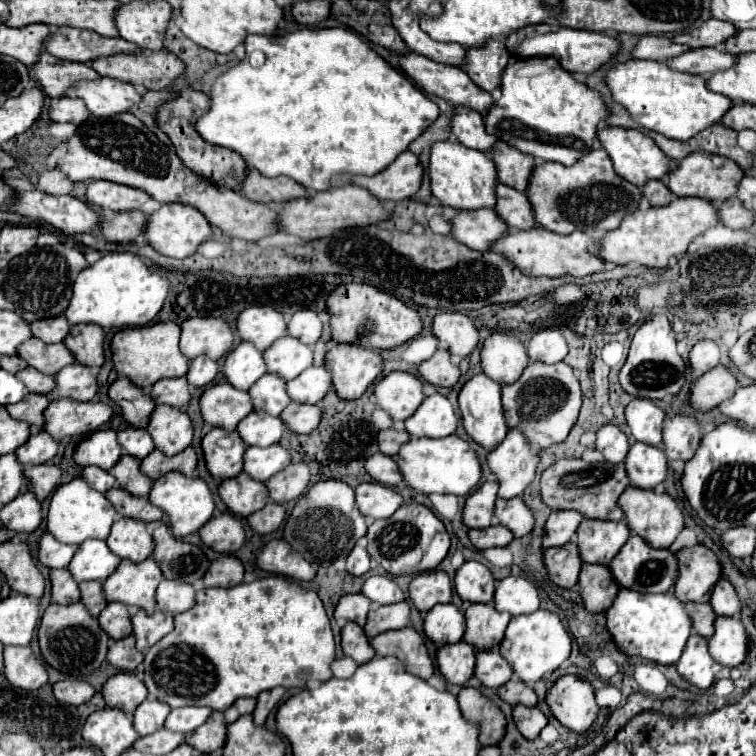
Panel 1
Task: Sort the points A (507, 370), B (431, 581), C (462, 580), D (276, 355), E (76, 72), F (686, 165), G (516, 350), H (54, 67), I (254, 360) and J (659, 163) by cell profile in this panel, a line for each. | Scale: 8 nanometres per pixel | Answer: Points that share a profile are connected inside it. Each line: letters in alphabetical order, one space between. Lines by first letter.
A G
B
C
D
E H
F
I
J

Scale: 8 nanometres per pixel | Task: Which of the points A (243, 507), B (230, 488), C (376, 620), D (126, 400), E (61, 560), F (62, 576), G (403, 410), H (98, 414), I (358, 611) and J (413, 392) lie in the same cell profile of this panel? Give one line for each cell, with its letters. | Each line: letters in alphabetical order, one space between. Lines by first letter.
A B
C
D
E
F
G J
H
I

